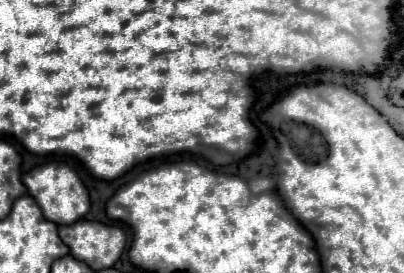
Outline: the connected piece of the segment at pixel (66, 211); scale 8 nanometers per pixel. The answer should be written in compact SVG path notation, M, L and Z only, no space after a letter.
M44 164L44 166L36 166L32 168L28 174L22 176L22 184L26 186L28 194L38 202L38 206L42 208L42 214L46 220L62 226L62 224L74 224L80 218L84 218L84 214L90 208L90 200L88 200L88 192L82 184L82 180L78 178L78 174L66 166L66 164Z

